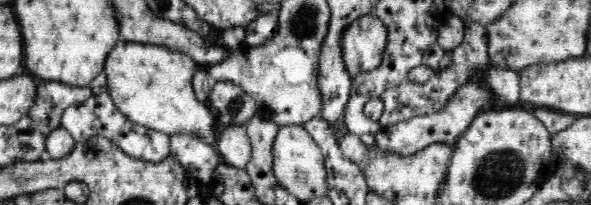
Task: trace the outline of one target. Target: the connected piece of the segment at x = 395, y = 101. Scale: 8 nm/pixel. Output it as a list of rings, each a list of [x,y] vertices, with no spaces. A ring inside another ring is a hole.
[[[477,22],[465,24],[464,38],[461,45],[452,51],[451,65],[447,69],[441,69],[439,73],[430,75],[425,83],[411,83],[408,78],[394,88],[388,89],[380,95],[383,101],[383,113],[379,118],[381,126],[386,127],[396,123],[431,113],[441,111],[449,97],[458,89],[465,85],[467,81],[479,70],[484,70],[490,64],[489,52],[486,47],[486,29],[484,25]]]

